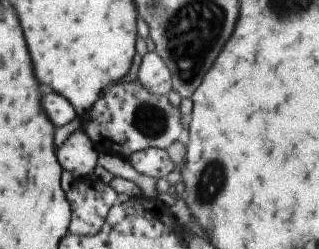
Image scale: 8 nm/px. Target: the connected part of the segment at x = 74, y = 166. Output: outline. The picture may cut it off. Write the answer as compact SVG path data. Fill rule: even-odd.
M76 128L56 149L56 159L60 167L72 173L74 178L83 178L93 173L97 154L90 138L81 128Z

